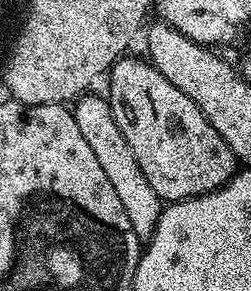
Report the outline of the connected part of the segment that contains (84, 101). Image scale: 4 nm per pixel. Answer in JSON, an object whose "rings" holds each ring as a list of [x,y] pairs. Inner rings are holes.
{"rings":[[[89,95],[78,96],[72,105],[71,111],[75,123],[79,125],[79,130],[87,146],[91,146],[95,158],[99,158],[99,166],[103,166],[103,174],[107,174],[111,186],[115,186],[115,194],[119,194],[119,202],[123,202],[123,210],[127,210],[131,230],[135,230],[140,240],[148,242],[153,237],[153,231],[161,217],[163,201],[155,194],[155,190],[151,190],[151,182],[147,182],[143,170],[139,170],[139,162],[135,159],[135,153],[131,151],[131,146],[127,146],[127,138],[123,138],[123,130],[119,130],[111,114],[108,99],[104,95]]]}

